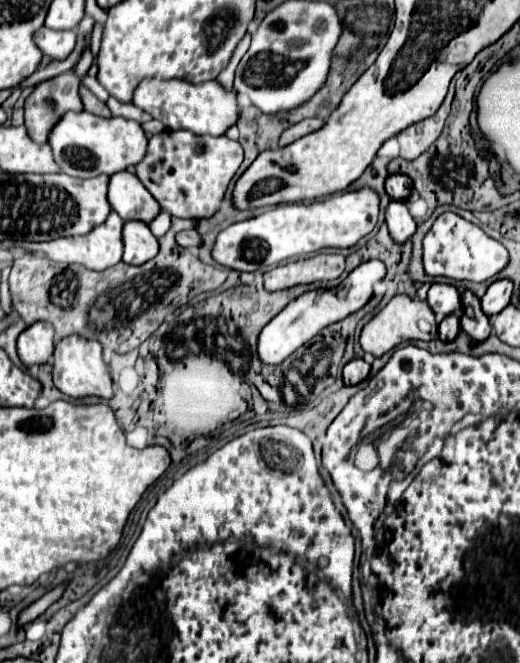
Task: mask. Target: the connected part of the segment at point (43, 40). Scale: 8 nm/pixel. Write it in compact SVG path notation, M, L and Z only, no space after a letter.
M41 27L35 35L37 47L51 59L65 59L77 41L75 31L53 31L47 27Z

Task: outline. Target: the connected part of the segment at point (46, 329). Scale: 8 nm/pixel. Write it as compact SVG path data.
M37 321L31 327L27 327L17 339L17 353L25 367L47 363L53 355L53 349L53 327L43 321Z

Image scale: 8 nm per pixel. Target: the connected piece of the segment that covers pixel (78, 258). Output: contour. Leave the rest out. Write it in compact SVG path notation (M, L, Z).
M111 211L107 221L103 225L95 227L87 235L63 237L63 239L55 239L55 241L49 241L49 243L23 243L23 247L27 251L43 251L49 259L53 259L57 263L69 263L69 265L77 263L77 265L83 265L83 267L93 269L93 271L105 271L105 269L109 269L109 267L113 267L121 261L121 255L123 255L123 239L121 239L123 225L125 225L125 221L115 211Z

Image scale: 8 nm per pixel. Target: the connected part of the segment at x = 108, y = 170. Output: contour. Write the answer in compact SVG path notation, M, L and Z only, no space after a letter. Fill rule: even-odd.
M69 111L67 115L63 115L49 135L49 145L53 149L55 163L61 167L61 171L81 179L97 177L101 173L113 175L125 171L141 163L141 157L145 157L147 153L147 137L141 123L123 117L103 119L87 111Z

